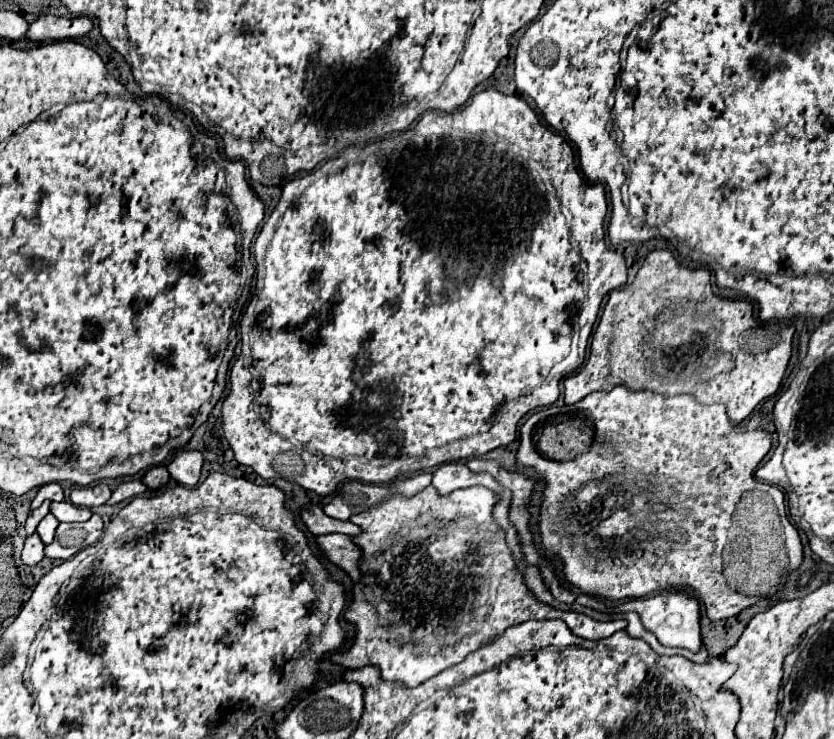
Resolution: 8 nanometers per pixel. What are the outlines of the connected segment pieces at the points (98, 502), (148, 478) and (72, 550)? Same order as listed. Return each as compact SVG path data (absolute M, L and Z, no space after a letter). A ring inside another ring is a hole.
M102 482L98 484L90 484L84 488L74 488L70 494L70 502L76 506L86 506L86 508L94 508L94 506L102 506L108 502L110 498L110 488Z
M154 466L150 468L144 476L142 476L142 482L150 488L150 490L158 490L162 486L166 486L170 480L170 474L166 470L166 466Z
M94 514L88 522L80 524L60 524L54 536L54 542L46 546L44 554L52 560L68 560L84 546L92 546L100 540L104 530L104 522L98 514Z

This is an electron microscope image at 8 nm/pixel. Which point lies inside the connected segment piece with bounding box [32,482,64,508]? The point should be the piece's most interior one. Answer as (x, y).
(53, 491)

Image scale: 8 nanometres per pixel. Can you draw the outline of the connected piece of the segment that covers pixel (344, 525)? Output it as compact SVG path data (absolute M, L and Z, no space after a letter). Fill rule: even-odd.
M308 506L300 510L300 518L306 524L306 528L318 536L318 534L332 534L332 532L340 532L340 534L348 534L348 536L356 536L362 530L352 524L352 522L342 522L342 520L334 520L328 518L320 506Z

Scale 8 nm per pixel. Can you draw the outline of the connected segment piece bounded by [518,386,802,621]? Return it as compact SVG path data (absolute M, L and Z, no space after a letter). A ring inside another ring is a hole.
M616 386L610 392L594 392L592 396L586 396L584 400L572 406L548 406L532 414L520 430L518 464L534 468L546 478L544 508L568 500L562 504L562 512L570 512L570 516L582 514L582 518L576 518L577 520L553 520L554 524L552 523L550 528L548 521L547 528L544 528L544 516L540 522L544 546L546 550L556 552L560 558L564 558L564 574L570 584L578 586L586 594L594 594L610 600L640 598L666 588L692 590L706 606L706 616L715 621L732 618L760 600L758 596L746 596L744 592L738 592L738 584L734 590L730 586L732 580L728 582L728 578L722 576L724 544L728 542L728 532L748 532L748 536L756 536L756 532L760 532L760 536L768 536L768 532L776 532L780 540L784 540L786 534L788 562L782 575L788 573L788 568L796 570L802 562L800 536L797 528L786 518L784 494L776 486L768 486L754 476L756 466L768 454L770 446L772 440L768 432L764 430L742 432L740 426L732 424L726 416L724 404L704 406L698 404L688 394L664 398L654 392L630 392L624 386ZM578 412L588 412L588 416L592 416L592 428L590 428L592 434L590 434L588 450L576 452L576 458L572 460L564 460L564 456L560 460L546 456L538 446L538 438L534 438L534 424L558 424L558 420L570 420L568 424L588 426L586 422L582 422L582 416ZM661 520L680 520L678 528L684 534L684 542L672 542L668 552L664 548L656 548L657 542L652 542L657 539L658 542L666 544L666 538L670 538L668 534L657 534L659 524L663 524Z

